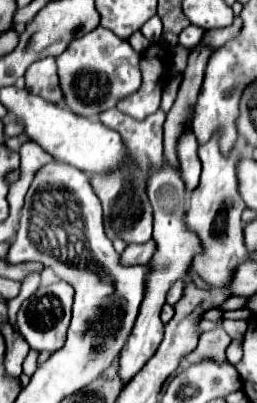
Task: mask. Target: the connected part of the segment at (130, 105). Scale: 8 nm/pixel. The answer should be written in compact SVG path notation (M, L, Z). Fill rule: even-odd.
M151 45L141 59L141 73L143 73L143 83L139 91L123 97L117 103L117 109L123 111L125 115L133 119L145 119L147 115L155 113L161 105L161 93L163 93L163 83L169 75L167 61L165 59L165 49L161 45Z

